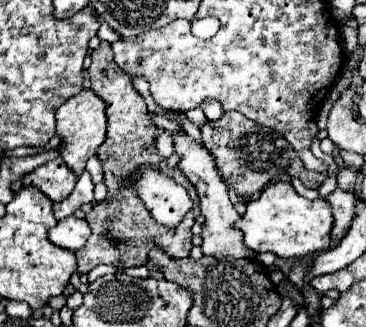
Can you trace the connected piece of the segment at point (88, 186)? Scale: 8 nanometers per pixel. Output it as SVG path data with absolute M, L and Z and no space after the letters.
M84 171L78 177L74 191L64 201L54 203L54 217L64 219L64 217L72 215L76 209L80 209L84 203L94 203L94 183L92 183L92 177L88 171Z

